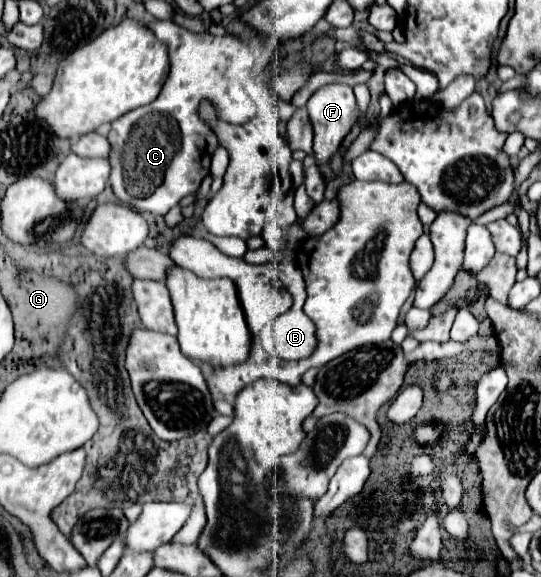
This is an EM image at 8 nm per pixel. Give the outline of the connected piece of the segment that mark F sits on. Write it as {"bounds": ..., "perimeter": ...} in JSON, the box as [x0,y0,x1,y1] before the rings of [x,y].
{"bounds":[304,84,360,167],"perimeter":[[[326,84],[326,86],[318,88],[310,96],[306,106],[308,106],[310,120],[314,124],[314,156],[306,156],[304,166],[309,167],[312,164],[320,166],[320,164],[328,162],[330,156],[334,156],[338,152],[342,138],[350,132],[350,128],[354,126],[354,122],[358,120],[360,114],[356,108],[356,98],[354,98],[352,86],[346,86],[346,84]]]}

